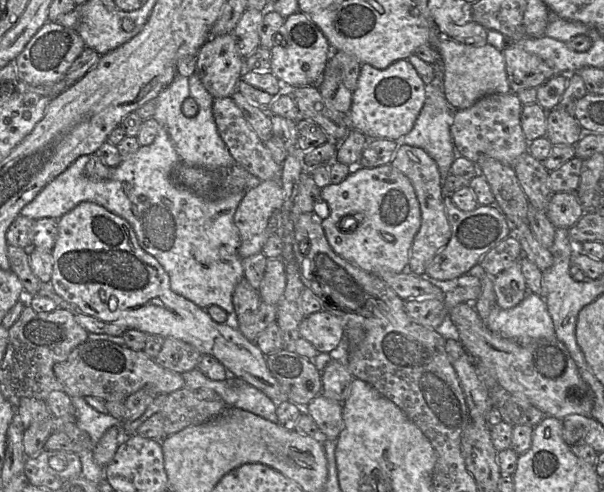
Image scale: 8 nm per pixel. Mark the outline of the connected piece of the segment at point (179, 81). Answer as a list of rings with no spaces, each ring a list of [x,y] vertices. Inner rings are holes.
[[[177,73],[155,100],[156,109],[153,118],[158,123],[158,134],[151,144],[140,146],[133,154],[123,157],[117,167],[111,168],[107,179],[95,179],[86,174],[85,166],[91,155],[78,157],[25,205],[19,214],[33,220],[59,219],[81,202],[99,204],[130,223],[142,249],[156,258],[168,273],[173,292],[203,309],[211,305],[219,306],[232,318],[233,292],[238,282],[245,278],[242,258],[238,253],[240,235],[234,224],[234,214],[246,191],[224,191],[216,196],[208,196],[179,185],[172,178],[172,172],[179,164],[197,166],[212,172],[225,170],[236,164],[217,130],[212,112],[214,98],[204,88],[197,73],[188,78]],[[189,96],[198,105],[198,112],[193,117],[186,117],[181,110],[183,101]]]

